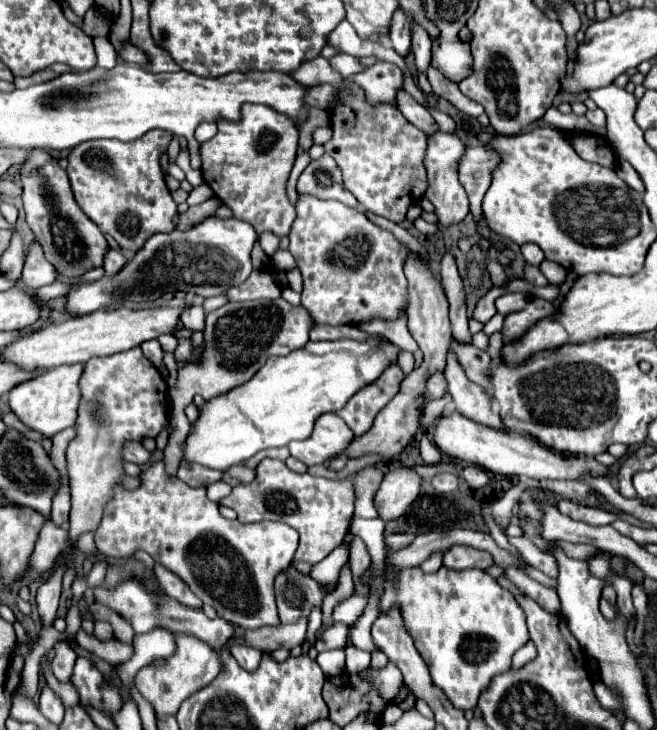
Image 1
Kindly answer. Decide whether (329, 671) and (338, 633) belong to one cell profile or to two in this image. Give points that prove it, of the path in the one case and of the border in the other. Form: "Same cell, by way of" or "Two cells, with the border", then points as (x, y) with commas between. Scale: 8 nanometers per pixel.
Two cells, with the border (319, 653), (324, 651), (341, 649), (342, 647), (345, 647), (346, 641), (348, 637), (350, 637)

